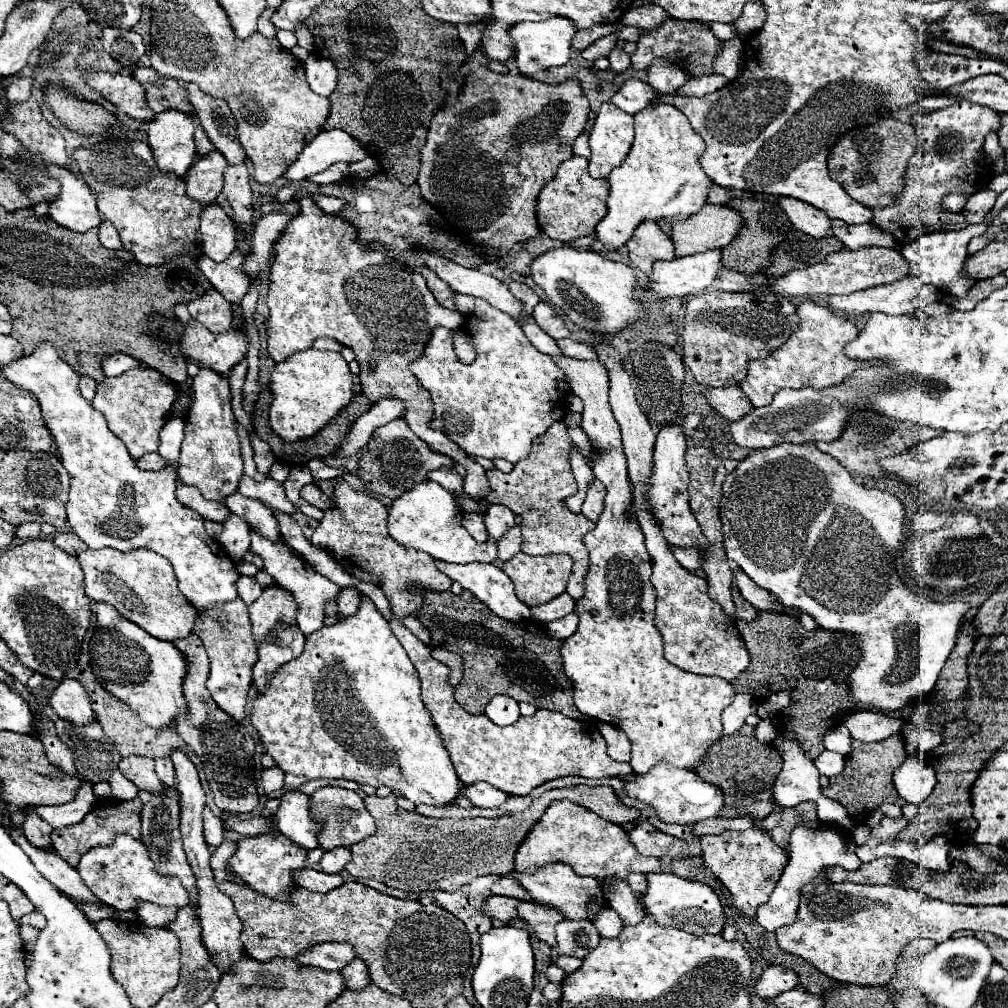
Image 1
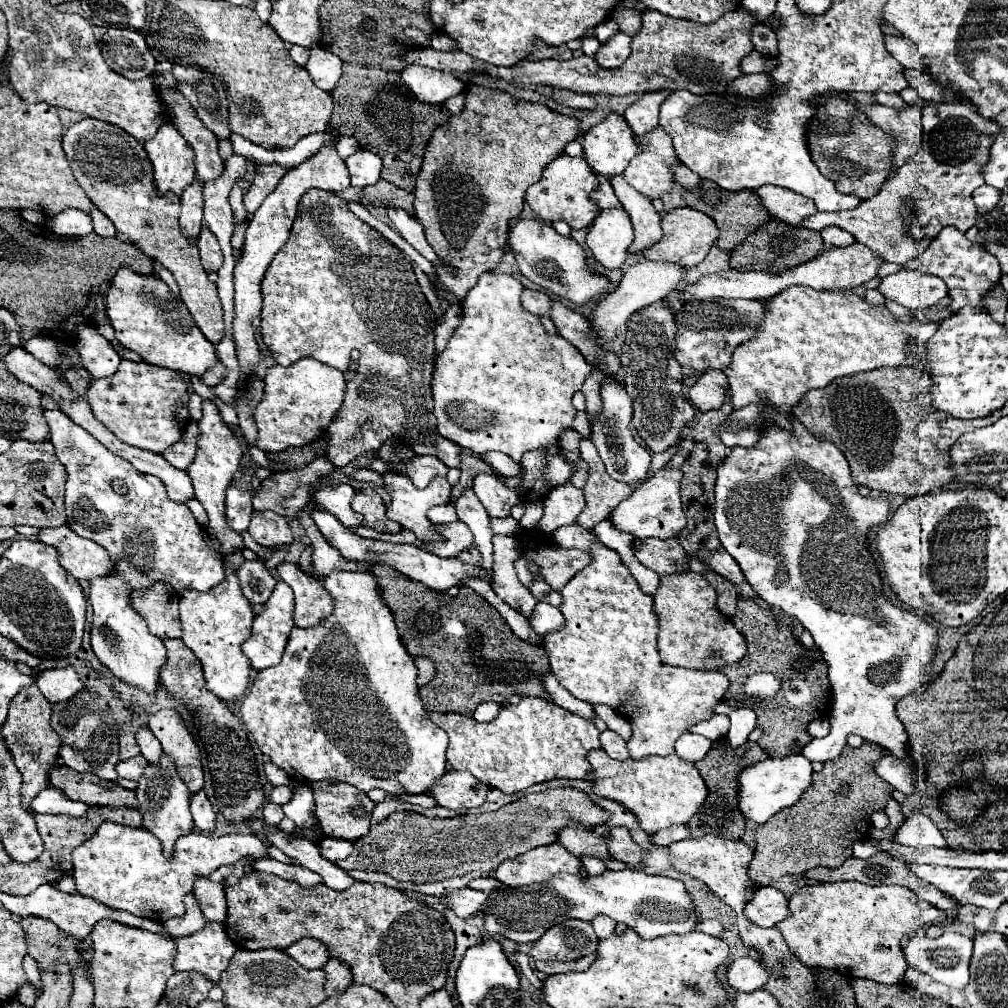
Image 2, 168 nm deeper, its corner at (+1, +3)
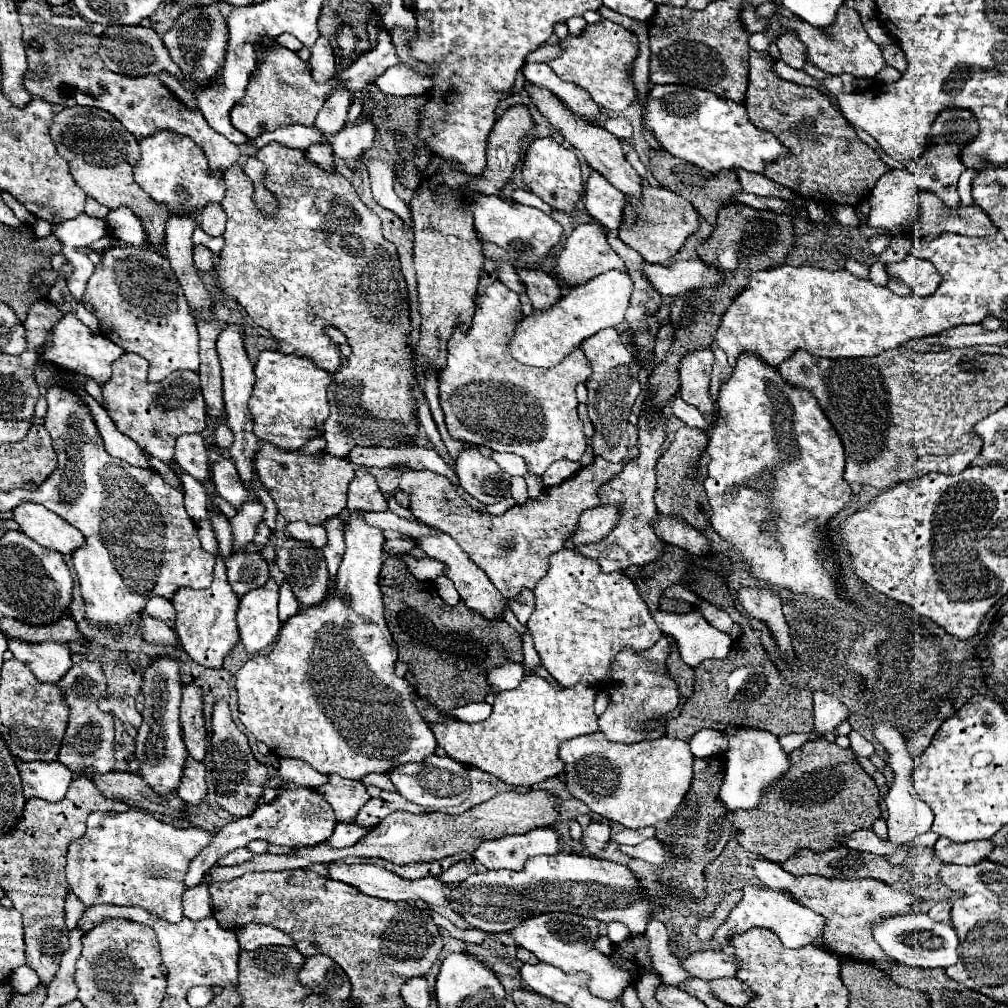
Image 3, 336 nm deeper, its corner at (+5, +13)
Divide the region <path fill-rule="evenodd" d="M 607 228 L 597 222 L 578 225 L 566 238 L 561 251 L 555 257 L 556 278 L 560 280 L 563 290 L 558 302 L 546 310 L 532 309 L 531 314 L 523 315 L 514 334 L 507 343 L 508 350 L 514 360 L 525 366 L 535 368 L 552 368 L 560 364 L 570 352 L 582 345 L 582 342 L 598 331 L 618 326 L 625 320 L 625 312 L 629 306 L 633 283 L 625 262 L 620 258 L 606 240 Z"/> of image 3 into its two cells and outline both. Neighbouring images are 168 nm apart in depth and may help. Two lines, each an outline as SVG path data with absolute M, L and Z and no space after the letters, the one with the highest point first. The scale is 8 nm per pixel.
M597 222L580 224L566 238L562 250L557 252L558 255L555 257L556 263L554 264L556 278L562 282L562 290L573 288L573 286L581 286L588 280L592 280L595 276L609 270L629 273L620 255L612 250L608 244L605 231L607 231L607 228Z
M619 270L603 272L581 286L563 290L563 296L550 308L532 309L531 314L521 317L507 343L512 358L535 368L557 366L584 340L598 331L618 326L625 320L632 290L631 275Z

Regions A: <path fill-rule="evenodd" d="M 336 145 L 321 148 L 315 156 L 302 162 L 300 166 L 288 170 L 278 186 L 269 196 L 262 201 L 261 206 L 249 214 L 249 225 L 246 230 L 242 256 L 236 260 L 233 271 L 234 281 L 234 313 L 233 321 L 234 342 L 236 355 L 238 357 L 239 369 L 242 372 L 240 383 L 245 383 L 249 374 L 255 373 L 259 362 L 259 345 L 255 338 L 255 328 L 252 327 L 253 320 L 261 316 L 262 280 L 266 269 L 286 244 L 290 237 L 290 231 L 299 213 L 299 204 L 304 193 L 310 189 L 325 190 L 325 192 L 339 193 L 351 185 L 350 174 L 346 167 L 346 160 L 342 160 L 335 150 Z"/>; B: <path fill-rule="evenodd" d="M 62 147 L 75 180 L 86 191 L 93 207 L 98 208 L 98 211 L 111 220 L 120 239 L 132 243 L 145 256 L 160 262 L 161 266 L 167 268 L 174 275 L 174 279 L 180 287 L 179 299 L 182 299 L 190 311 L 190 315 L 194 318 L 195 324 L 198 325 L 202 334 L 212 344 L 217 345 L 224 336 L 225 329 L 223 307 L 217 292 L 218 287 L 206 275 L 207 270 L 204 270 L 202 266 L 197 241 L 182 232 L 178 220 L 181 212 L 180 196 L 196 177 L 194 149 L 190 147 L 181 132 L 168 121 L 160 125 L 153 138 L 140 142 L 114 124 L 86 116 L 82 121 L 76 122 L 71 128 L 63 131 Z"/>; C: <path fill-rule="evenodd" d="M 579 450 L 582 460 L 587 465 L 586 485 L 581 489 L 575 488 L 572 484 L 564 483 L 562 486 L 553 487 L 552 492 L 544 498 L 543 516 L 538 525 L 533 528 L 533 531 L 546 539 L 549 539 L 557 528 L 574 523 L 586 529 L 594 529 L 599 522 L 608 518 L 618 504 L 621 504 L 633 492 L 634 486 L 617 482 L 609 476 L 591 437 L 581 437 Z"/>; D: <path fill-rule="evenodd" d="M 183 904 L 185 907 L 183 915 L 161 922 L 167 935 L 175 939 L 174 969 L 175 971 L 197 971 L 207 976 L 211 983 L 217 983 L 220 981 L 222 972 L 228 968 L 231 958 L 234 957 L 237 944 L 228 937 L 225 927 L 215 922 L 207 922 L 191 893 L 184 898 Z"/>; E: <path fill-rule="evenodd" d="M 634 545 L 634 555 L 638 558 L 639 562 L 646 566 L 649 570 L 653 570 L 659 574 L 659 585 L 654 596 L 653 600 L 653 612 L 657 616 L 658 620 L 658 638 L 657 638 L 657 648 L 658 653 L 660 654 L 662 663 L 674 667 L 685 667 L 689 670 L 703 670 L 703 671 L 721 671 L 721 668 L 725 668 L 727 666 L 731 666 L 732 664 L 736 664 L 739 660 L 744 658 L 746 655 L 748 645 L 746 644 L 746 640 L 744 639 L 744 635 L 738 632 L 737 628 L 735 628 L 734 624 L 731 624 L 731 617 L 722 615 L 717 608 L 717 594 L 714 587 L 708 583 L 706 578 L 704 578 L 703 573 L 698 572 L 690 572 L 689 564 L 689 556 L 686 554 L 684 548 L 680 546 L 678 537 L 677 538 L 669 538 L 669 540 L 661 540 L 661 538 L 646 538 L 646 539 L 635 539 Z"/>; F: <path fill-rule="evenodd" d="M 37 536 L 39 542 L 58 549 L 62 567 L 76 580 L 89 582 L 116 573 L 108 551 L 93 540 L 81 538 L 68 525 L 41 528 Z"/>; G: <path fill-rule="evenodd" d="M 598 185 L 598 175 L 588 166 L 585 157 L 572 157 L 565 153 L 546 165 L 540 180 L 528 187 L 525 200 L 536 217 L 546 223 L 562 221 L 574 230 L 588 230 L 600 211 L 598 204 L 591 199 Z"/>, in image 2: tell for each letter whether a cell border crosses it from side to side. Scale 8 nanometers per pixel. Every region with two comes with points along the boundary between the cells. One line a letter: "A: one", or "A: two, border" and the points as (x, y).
A: one
B: two, border (143, 142), (143, 149), (153, 170), (154, 188), (160, 194), (171, 190), (179, 197)
C: two, border (582, 489), (584, 506), (575, 519), (576, 522)
D: two, border (207, 922), (202, 929), (190, 935), (174, 938)
E: two, border (689, 571), (666, 572), (659, 575)
F: one
G: one

